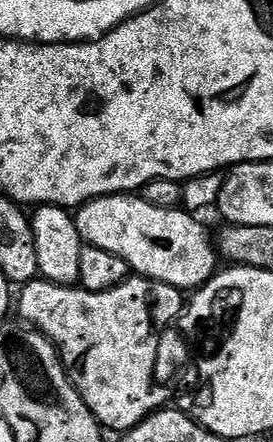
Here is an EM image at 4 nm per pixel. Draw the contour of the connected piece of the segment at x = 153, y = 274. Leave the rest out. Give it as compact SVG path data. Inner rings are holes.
M107 194L105 198L95 198L86 202L74 214L80 238L85 244L106 248L106 252L114 252L114 256L122 256L126 260L129 271L141 278L153 278L155 282L170 284L175 290L189 292L195 286L207 287L212 275L217 273L218 251L214 245L213 235L199 222L195 213L183 208L158 208L150 204L143 196L126 194Z

